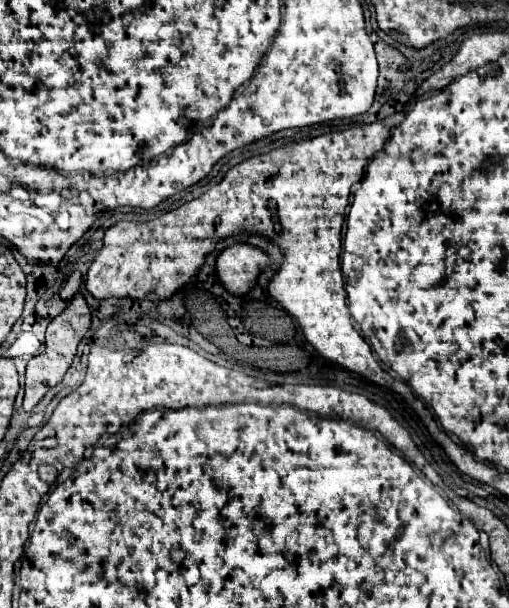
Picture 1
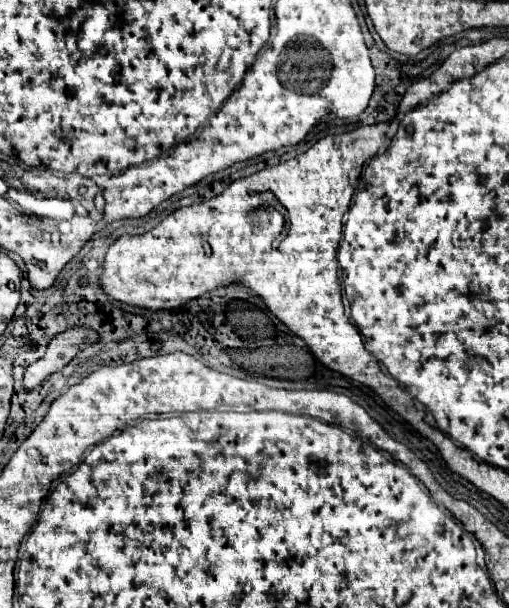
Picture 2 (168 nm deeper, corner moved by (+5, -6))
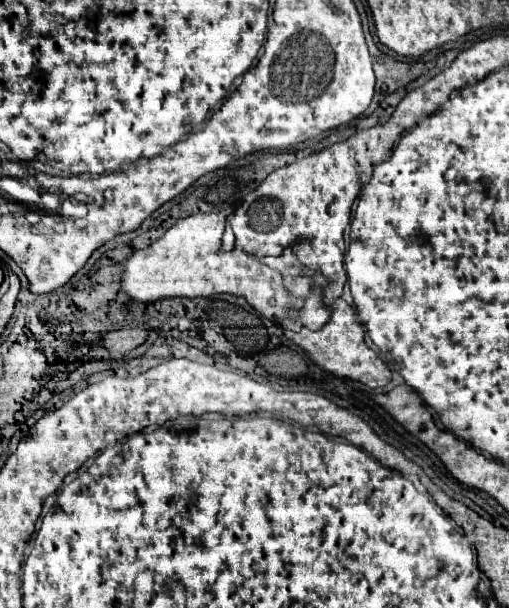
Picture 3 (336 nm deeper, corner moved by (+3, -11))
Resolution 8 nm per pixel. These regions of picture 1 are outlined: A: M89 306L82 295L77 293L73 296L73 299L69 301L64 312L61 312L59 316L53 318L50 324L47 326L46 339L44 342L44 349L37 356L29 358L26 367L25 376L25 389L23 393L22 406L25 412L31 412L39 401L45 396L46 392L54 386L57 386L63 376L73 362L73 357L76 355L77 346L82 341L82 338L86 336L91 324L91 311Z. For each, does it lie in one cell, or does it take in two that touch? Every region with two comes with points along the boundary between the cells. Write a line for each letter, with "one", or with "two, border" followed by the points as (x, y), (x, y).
A: one

